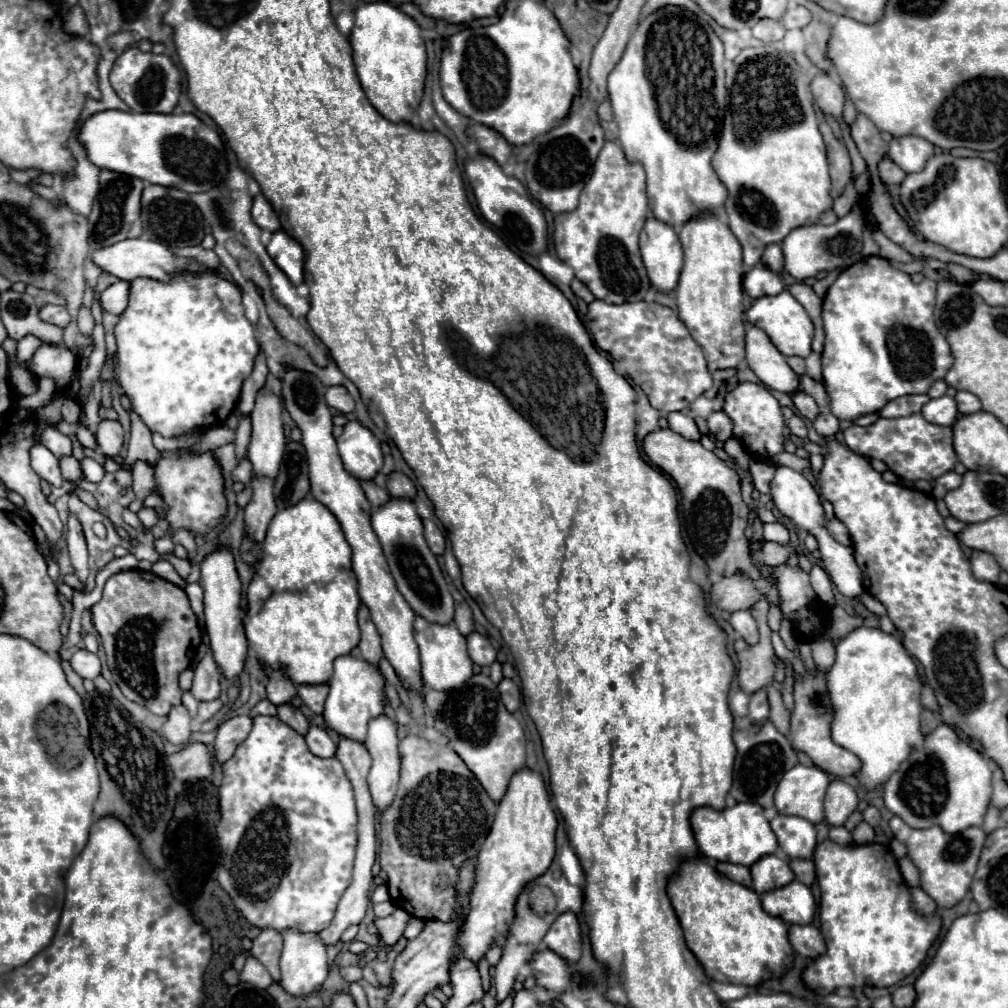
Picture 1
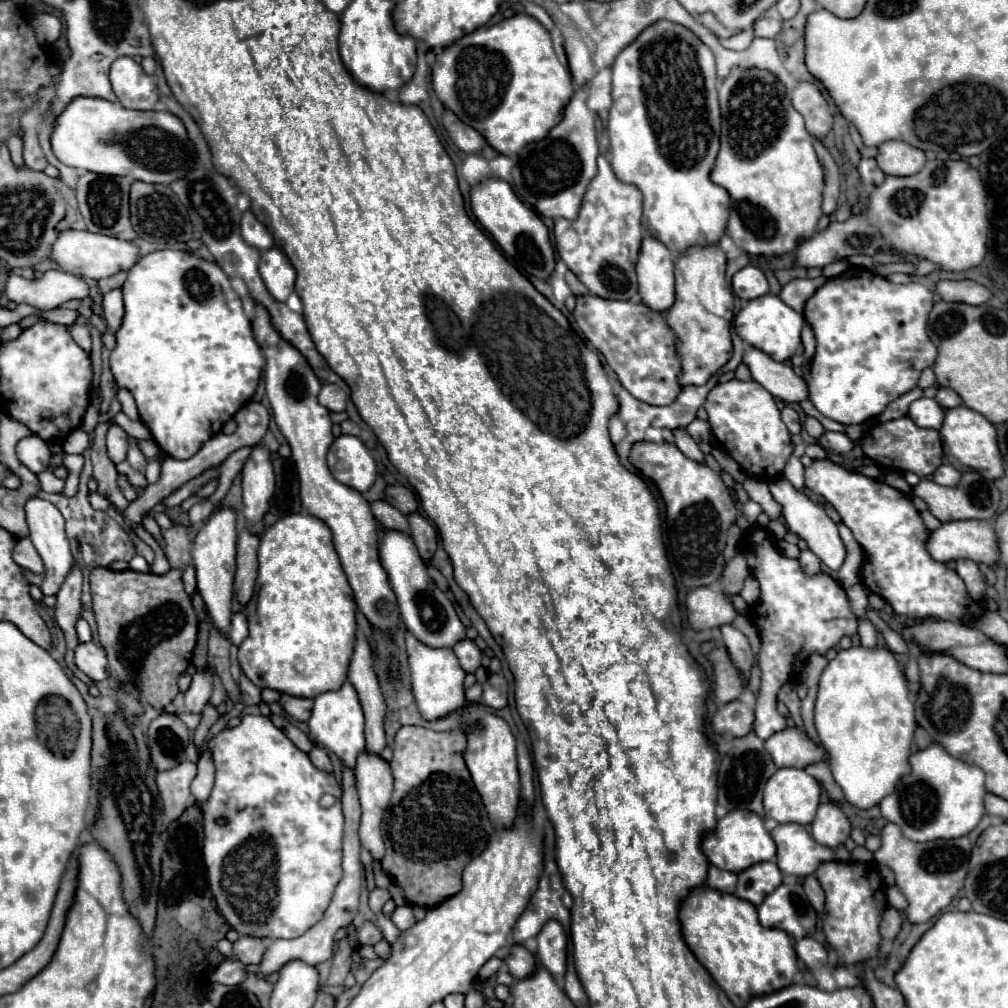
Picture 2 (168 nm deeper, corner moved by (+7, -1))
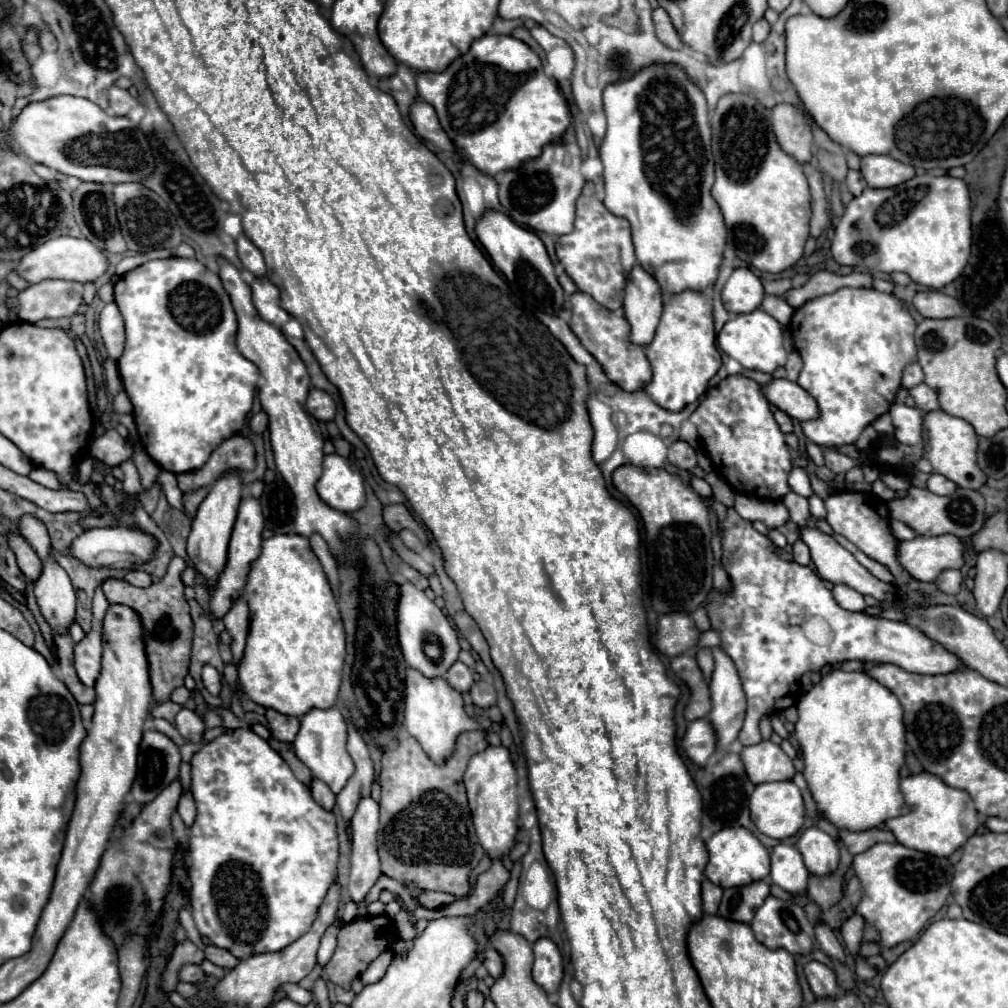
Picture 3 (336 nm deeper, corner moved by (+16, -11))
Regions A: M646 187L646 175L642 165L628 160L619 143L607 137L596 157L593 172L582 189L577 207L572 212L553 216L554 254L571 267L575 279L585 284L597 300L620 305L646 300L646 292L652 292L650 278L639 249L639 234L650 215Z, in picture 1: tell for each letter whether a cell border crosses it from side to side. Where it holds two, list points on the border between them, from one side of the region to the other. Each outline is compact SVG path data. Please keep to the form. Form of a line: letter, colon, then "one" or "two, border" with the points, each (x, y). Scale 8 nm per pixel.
A: one

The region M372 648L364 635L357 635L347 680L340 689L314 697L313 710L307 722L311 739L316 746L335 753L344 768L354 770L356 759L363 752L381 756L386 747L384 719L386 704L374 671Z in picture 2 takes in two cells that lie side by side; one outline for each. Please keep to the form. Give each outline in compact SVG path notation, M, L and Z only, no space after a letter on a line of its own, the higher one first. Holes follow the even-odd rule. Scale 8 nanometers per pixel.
M357 635L353 656L348 667L347 680L356 689L364 710L365 752L381 756L386 747L384 719L386 704L374 671L372 648L364 635Z
M348 680L343 682L340 689L327 691L314 697L313 710L307 722L309 736L314 740L316 746L322 746L324 750L335 753L344 768L352 770L356 766L358 756L365 752L364 724L364 710L361 708L356 689Z

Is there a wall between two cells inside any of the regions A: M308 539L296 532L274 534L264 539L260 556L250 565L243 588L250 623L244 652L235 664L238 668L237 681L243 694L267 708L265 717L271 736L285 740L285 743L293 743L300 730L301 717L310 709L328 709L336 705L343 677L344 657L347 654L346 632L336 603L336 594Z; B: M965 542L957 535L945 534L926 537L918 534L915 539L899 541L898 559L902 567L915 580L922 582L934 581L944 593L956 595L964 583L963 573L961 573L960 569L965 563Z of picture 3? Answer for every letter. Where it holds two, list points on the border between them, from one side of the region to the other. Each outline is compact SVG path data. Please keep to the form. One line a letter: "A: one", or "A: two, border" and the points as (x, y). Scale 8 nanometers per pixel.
A: two, border (267, 708), (273, 708), (284, 714), (300, 718)
B: two, border (959, 570), (957, 568), (946, 568), (935, 579), (935, 582)

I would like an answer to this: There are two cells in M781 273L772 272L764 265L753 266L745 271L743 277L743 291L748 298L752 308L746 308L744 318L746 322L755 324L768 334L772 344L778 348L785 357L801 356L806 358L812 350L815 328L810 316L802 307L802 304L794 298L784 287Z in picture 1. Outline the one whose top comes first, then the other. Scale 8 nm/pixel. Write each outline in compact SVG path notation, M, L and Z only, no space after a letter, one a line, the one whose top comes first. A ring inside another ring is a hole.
M764 265L753 266L745 271L743 277L743 291L749 300L757 300L762 296L777 296L786 288L782 282L781 273L772 272Z
M787 289L777 294L777 296L762 296L750 302L752 308L746 308L744 318L746 322L755 324L768 334L772 344L778 348L785 357L801 356L806 358L812 350L815 328L810 316L802 307L802 304L787 291Z

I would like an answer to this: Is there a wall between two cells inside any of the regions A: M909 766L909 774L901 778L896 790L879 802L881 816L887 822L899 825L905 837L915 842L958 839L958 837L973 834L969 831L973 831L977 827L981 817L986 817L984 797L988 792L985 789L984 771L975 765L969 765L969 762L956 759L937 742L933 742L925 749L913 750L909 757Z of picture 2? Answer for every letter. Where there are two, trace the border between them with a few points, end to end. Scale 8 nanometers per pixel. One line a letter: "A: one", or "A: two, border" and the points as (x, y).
A: one

